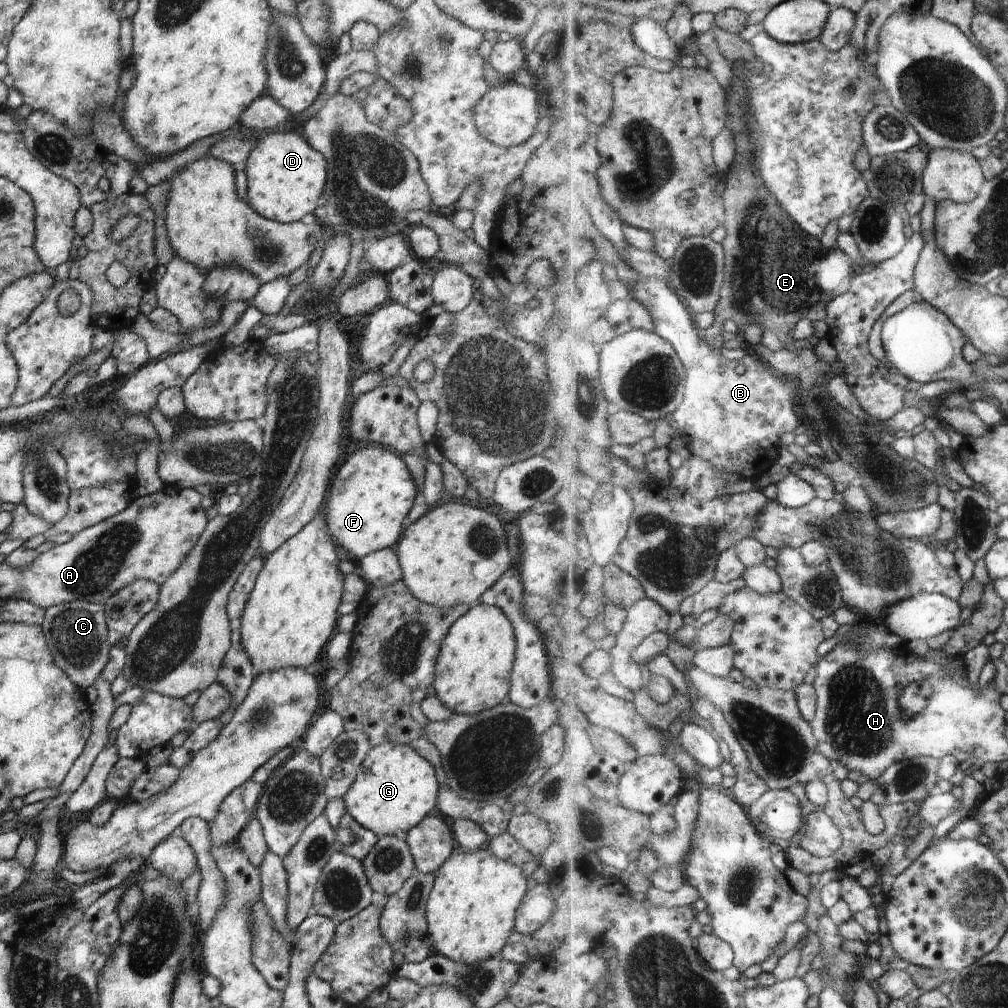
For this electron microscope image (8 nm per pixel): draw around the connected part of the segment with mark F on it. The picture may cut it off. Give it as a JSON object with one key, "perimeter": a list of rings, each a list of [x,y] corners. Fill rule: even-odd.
{"perimeter":[[[374,444],[354,450],[330,486],[323,511],[328,533],[357,561],[370,553],[394,548],[404,530],[402,520],[416,503],[416,495],[417,486],[396,451]]]}

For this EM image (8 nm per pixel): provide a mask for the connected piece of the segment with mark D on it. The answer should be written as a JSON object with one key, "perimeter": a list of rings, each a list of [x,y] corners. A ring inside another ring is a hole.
{"perimeter":[[[270,130],[258,135],[254,148],[246,159],[247,202],[264,218],[279,222],[300,221],[306,214],[316,213],[327,179],[327,162],[324,156],[314,150],[303,136],[296,132]]]}

